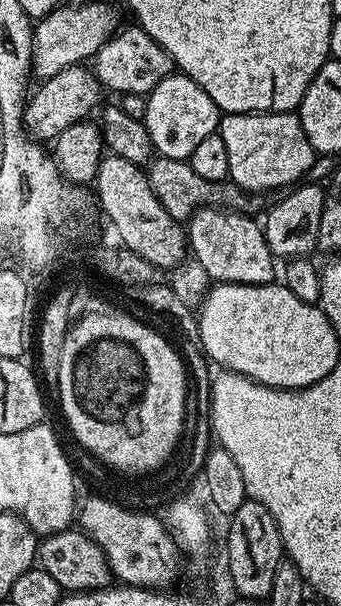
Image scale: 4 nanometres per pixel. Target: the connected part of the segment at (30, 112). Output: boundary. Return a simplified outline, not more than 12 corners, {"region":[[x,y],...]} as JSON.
{"region":[[83,64],[61,70],[23,105],[23,127],[54,141],[88,119],[101,85]]}

